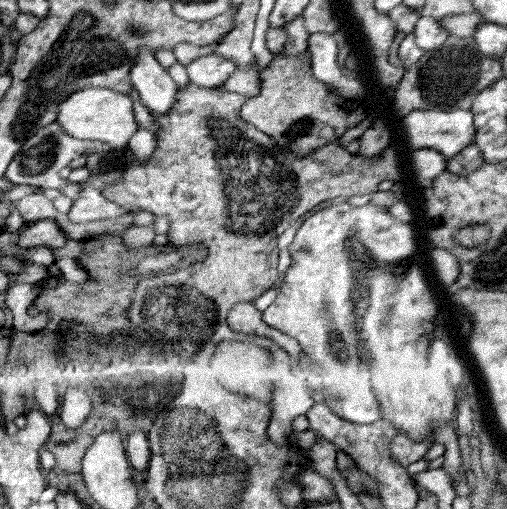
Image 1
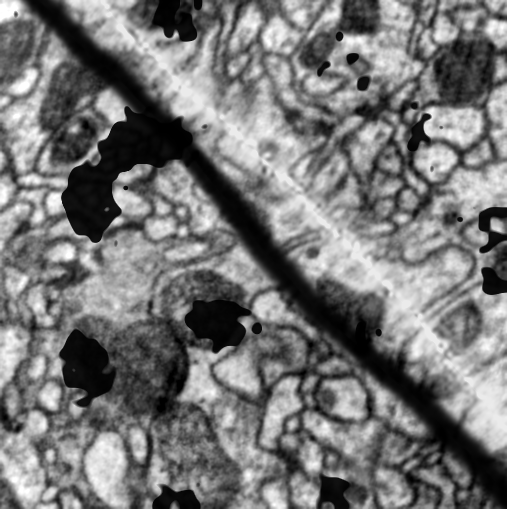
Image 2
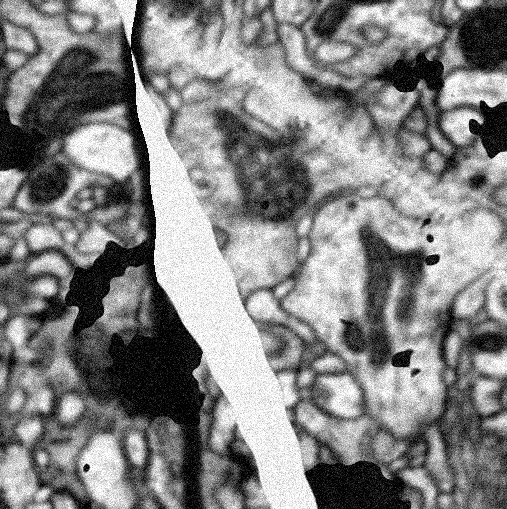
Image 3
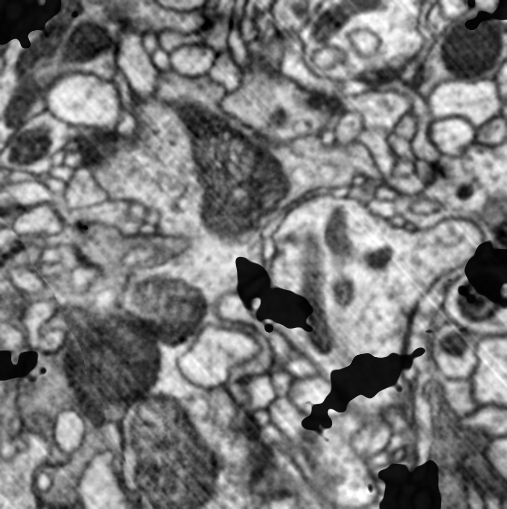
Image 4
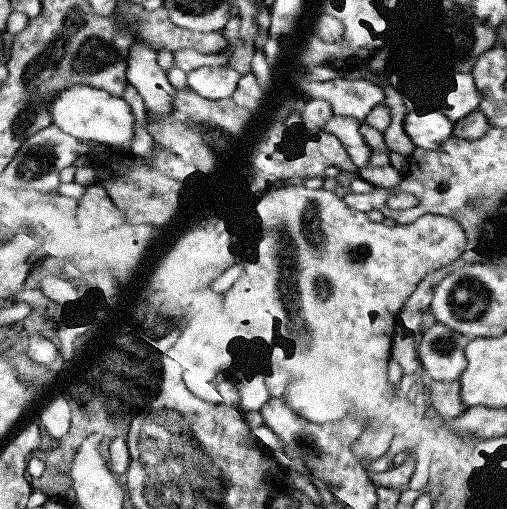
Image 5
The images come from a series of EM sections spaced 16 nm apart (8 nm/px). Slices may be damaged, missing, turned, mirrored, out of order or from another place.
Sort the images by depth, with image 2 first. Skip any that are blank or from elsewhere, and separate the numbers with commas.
2, 3, 1, 4, 5

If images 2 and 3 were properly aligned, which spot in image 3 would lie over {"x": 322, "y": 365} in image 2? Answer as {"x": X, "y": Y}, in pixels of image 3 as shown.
{"x": 316, "y": 362}

